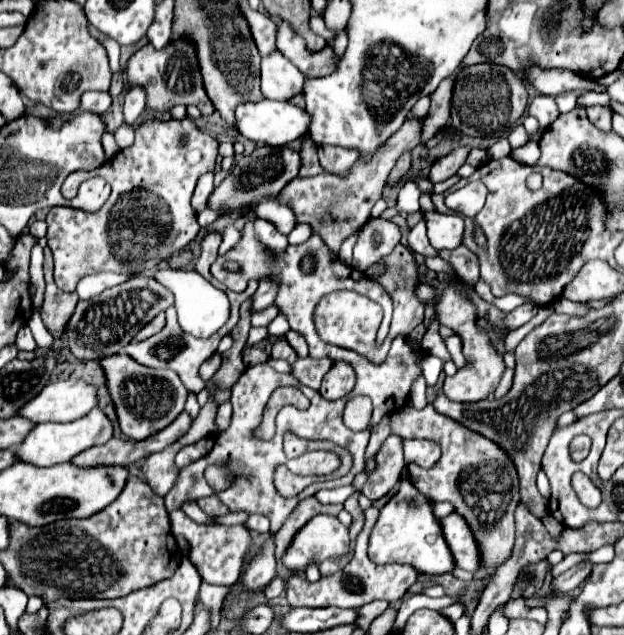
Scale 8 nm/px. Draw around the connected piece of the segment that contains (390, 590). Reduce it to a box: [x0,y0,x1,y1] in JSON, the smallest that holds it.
[287,507,419,609]

